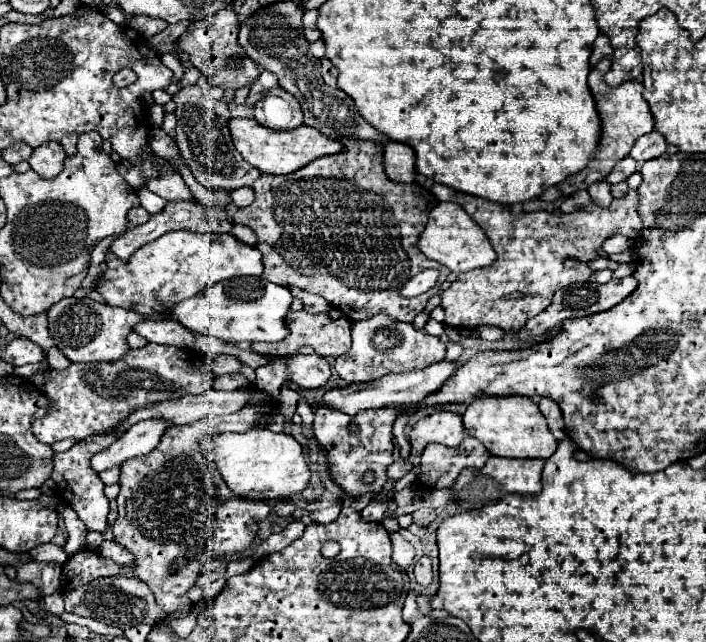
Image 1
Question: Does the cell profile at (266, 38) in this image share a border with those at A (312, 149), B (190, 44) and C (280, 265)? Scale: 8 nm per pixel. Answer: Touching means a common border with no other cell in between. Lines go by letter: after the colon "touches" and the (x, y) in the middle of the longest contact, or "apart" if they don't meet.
A: touches (321, 132)
B: touches (245, 50)
C: touches (361, 138)

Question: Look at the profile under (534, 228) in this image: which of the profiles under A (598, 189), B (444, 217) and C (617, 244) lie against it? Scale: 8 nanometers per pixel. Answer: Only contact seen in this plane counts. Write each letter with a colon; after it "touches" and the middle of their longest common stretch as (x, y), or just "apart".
A: touches (601, 205)
B: touches (481, 228)
C: touches (617, 234)

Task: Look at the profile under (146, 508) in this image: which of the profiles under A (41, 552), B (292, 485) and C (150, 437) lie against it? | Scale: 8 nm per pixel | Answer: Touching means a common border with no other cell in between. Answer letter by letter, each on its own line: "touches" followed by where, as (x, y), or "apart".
A: apart
B: touches (217, 469)
C: touches (149, 451)

